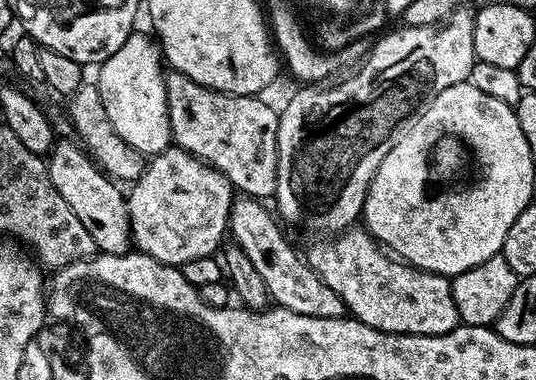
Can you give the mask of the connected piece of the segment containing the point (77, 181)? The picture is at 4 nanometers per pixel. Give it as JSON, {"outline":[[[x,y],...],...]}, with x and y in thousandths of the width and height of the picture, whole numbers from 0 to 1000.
{"outline":[[[118,363],[97,387],[86,413],[91,468],[99,468],[99,489],[106,489],[106,511],[121,521],[121,532],[136,550],[166,605],[179,655],[187,666],[226,668],[246,650],[244,587],[237,579],[237,521],[228,495],[207,466],[192,455],[177,424],[138,366]]]}

